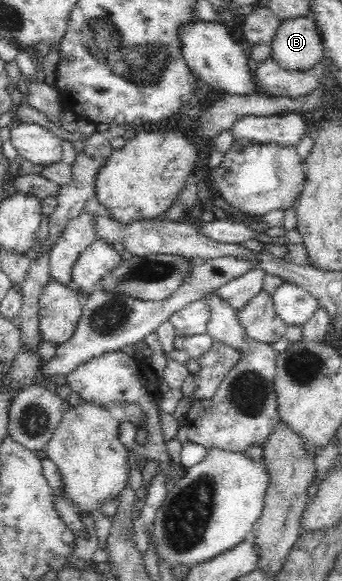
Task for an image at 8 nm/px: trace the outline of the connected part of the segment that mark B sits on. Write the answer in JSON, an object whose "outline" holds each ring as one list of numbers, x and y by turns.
{"outline":[[308,17,284,20,272,40,272,58,290,72,307,72,326,56,315,21]]}

